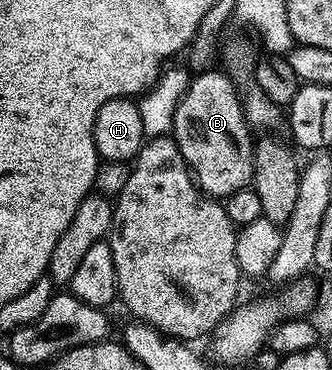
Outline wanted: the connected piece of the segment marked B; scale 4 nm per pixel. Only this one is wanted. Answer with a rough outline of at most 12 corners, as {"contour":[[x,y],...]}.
{"contour":[[198,73],[171,136],[202,194],[253,180],[238,87]]}

